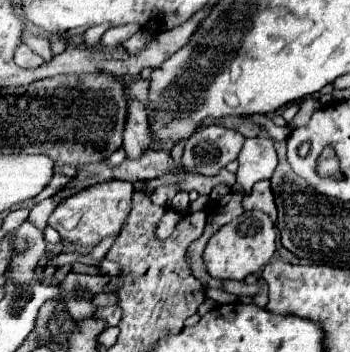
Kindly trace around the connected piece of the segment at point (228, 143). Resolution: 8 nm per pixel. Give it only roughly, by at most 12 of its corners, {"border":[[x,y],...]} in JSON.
{"border":[[209,125],[185,143],[181,165],[217,175],[245,137]]}

